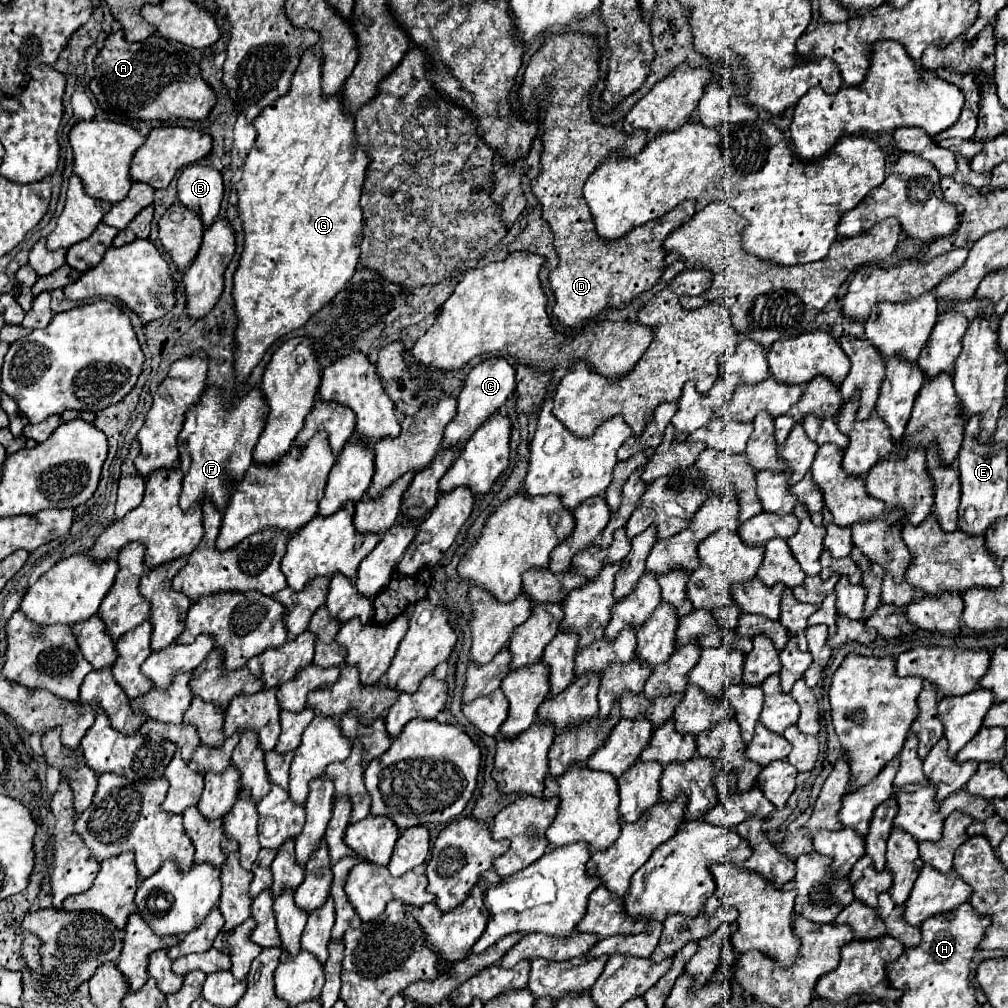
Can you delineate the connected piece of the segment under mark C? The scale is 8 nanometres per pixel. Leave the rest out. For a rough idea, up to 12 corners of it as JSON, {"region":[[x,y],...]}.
{"region":[[505,358],[477,364],[463,382],[441,448],[461,448],[511,398]]}

